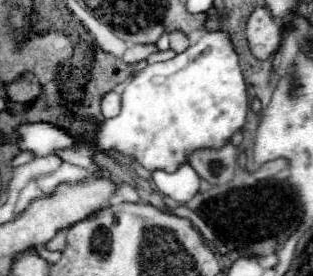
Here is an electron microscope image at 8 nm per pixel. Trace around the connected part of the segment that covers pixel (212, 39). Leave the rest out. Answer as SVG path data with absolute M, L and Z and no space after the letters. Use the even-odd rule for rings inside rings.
M223 29L213 33L205 31L201 39L183 53L163 63L151 63L131 79L123 91L121 113L113 119L105 119L99 127L97 147L103 151L115 149L121 155L135 157L149 171L175 171L181 163L185 163L185 153L201 147L217 147L229 141L231 135L243 127L247 109L245 81L229 35Z

